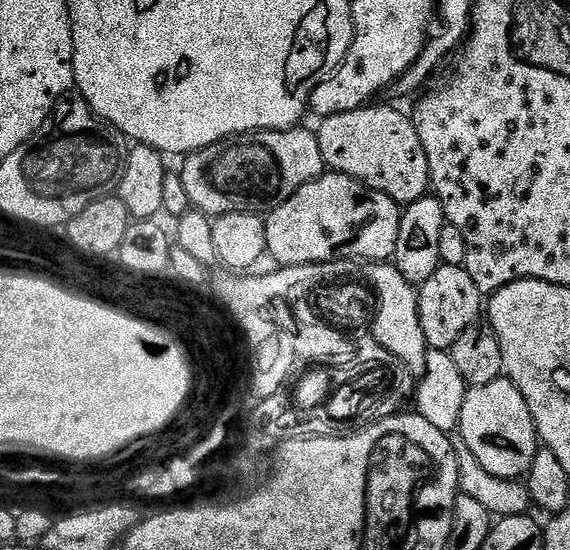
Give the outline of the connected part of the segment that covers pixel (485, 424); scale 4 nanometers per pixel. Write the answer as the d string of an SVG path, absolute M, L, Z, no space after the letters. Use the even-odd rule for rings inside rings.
M504 375L495 383L483 383L483 387L468 390L463 403L460 435L465 440L464 448L479 459L479 467L504 481L524 478L539 448L537 428L527 407L527 399L523 399L519 387Z

